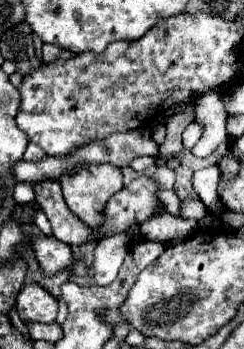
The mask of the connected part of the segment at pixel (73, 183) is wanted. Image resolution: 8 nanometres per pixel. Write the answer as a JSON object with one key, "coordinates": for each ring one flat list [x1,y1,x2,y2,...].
{"coordinates":[[84,166,72,176,58,180,66,206,90,228,104,224,106,202,122,190,122,172,116,166]]}

